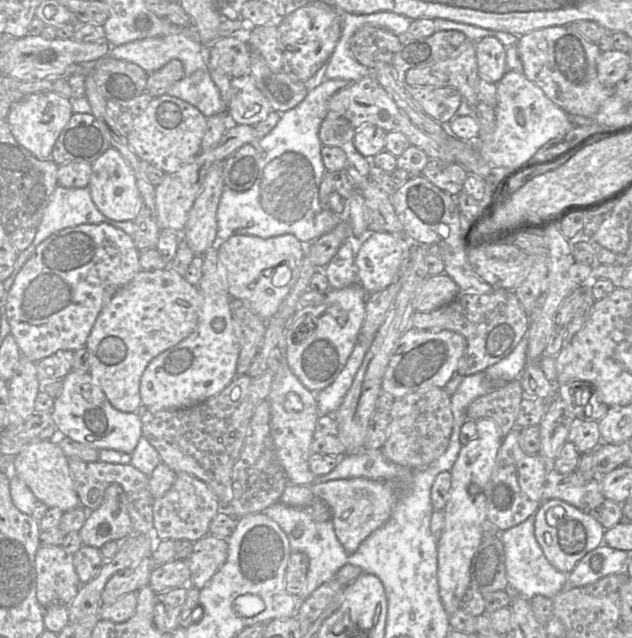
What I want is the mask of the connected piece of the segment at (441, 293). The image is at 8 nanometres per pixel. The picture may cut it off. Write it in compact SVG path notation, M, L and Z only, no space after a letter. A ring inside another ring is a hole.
M447 274L428 276L418 287L413 299L417 312L433 311L452 302L461 293Z

